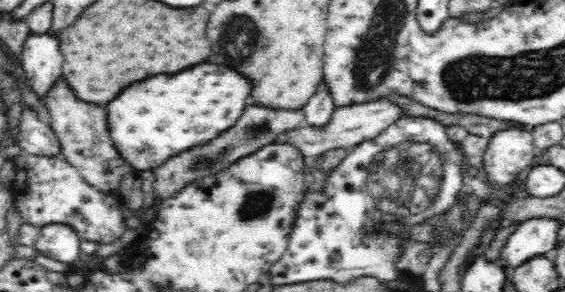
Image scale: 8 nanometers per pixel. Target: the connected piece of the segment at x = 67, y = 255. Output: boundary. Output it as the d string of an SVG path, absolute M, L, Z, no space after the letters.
M54 223L39 229L38 237L32 247L44 257L72 264L82 253L80 242L77 233L71 227Z

